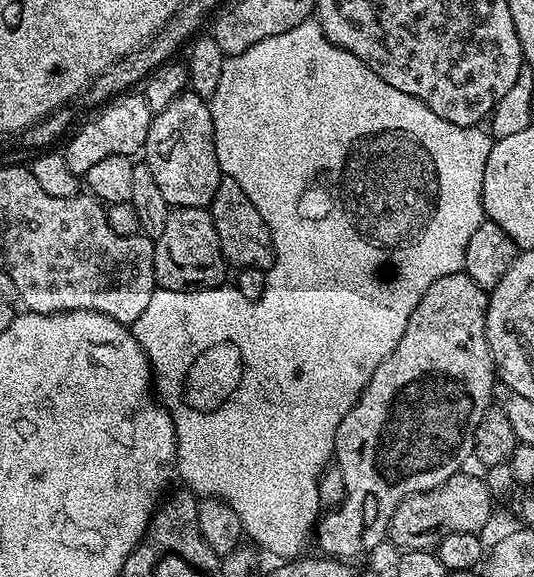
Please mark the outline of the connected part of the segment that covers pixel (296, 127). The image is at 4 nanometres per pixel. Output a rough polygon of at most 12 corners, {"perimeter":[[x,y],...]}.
{"perimeter":[[315,21],[224,58],[257,300],[133,324],[174,466],[290,561],[463,271],[493,139]]}

